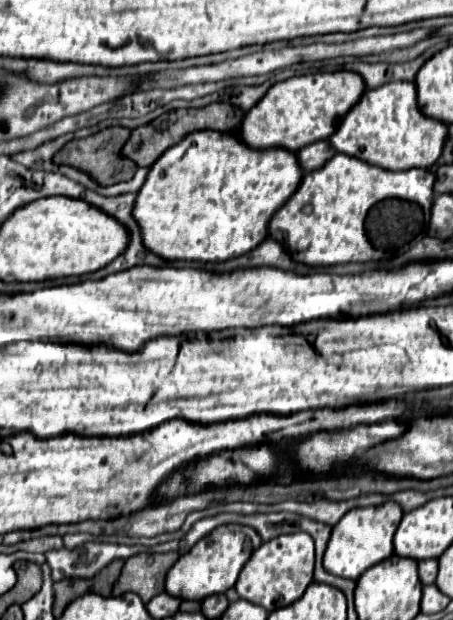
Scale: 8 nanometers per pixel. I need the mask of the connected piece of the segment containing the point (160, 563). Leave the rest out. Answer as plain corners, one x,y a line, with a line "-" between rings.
178,552
168,554
136,554
130,556
112,588
112,596
136,592
146,604
156,594
164,592
164,578
168,568
178,560

